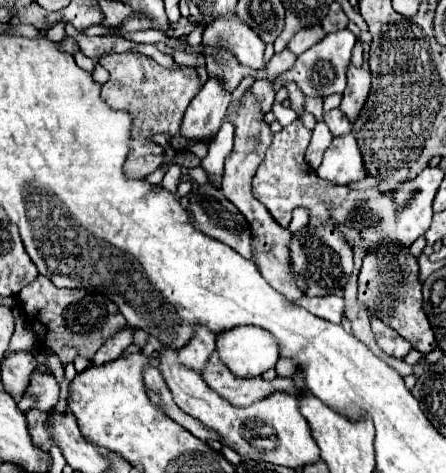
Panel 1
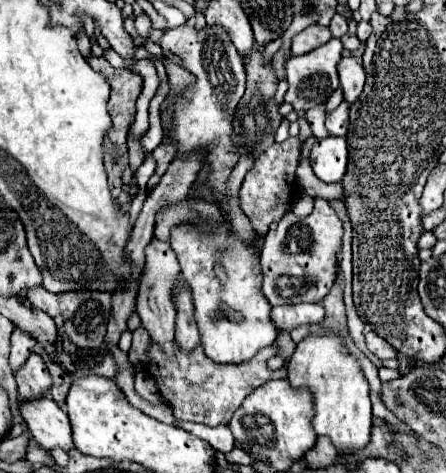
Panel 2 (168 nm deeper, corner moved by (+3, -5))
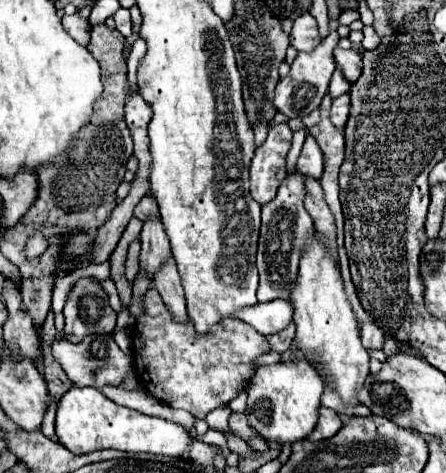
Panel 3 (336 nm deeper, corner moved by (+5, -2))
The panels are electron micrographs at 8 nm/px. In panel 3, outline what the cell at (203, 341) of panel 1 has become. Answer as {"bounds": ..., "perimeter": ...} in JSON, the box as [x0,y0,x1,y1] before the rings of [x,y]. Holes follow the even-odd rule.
{"bounds":[153,262,187,322],"perimeter":[[[167,262],[159,272],[157,278],[153,280],[157,292],[163,298],[163,304],[167,306],[167,310],[171,312],[175,322],[187,322],[187,308],[185,308],[185,294],[183,294],[183,286],[181,286],[181,278],[177,272],[175,262]]]}

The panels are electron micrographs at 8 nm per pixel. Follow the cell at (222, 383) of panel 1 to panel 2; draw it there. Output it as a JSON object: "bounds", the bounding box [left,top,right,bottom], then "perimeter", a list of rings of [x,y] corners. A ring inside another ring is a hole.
{"bounds":[147,339,287,427],"perimeter":[[[149,339],[147,373],[149,373],[149,377],[153,377],[161,397],[173,409],[173,415],[177,419],[203,423],[203,425],[209,425],[209,427],[217,427],[221,423],[229,423],[231,421],[233,413],[241,407],[243,399],[253,389],[257,389],[265,381],[283,379],[287,375],[285,369],[271,371],[267,367],[267,359],[277,355],[277,349],[279,349],[279,345],[275,341],[271,347],[261,349],[255,357],[251,357],[251,361],[245,361],[243,365],[219,365],[219,363],[211,361],[203,353],[201,345],[197,345],[193,351],[183,351],[175,343],[175,353],[171,357],[167,357],[163,353],[163,349],[159,349],[155,345],[155,341]]]}

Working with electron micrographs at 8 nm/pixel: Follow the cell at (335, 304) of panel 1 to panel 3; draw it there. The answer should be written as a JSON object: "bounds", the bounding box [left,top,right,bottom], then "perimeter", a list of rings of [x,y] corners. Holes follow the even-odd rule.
{"bounds":[237,300,295,336],"perimeter":[[[273,300],[267,304],[257,304],[257,306],[245,308],[245,310],[241,310],[241,314],[237,314],[237,318],[247,322],[255,330],[259,330],[261,334],[271,336],[271,334],[277,334],[291,324],[293,312],[295,312],[293,302]]]}

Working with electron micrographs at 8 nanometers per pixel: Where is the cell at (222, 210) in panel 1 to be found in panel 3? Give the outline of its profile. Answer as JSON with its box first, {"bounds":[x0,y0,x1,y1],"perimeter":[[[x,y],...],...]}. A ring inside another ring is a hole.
{"bounds":[133,194,159,222],"perimeter":[[[151,194],[143,196],[141,202],[135,206],[135,212],[133,212],[133,214],[135,214],[137,218],[141,218],[143,222],[145,222],[147,218],[151,218],[151,216],[157,216],[157,214],[159,214],[159,208],[157,208],[155,198],[153,198]]]}

